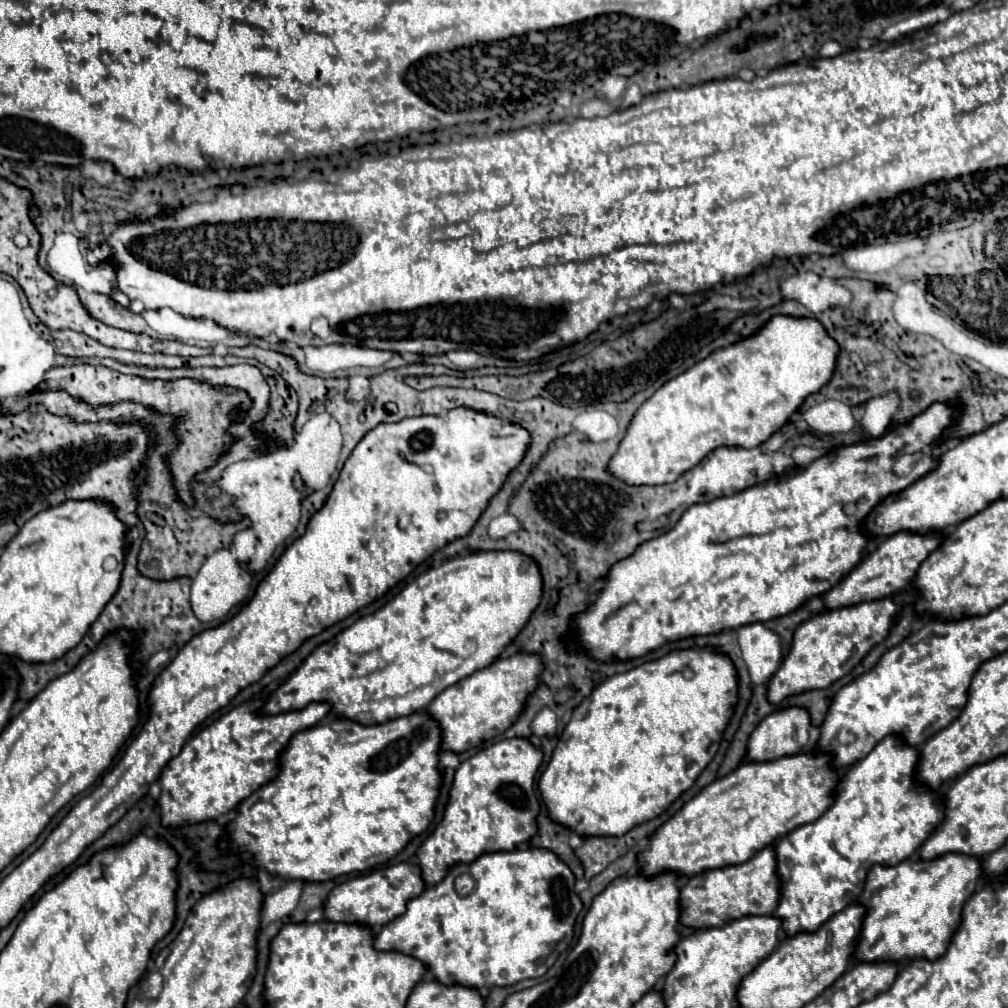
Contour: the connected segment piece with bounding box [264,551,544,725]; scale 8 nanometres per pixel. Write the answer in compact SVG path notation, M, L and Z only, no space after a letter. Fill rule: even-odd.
M474 551L474 553L456 555L452 559L446 559L440 567L430 567L428 571L418 575L412 583L408 583L392 601L388 601L376 613L358 619L352 627L344 629L328 643L322 643L310 657L304 659L304 663L298 667L298 671L292 673L292 677L272 693L270 701L264 705L264 713L282 713L282 711L292 711L292 709L302 709L310 701L328 701L332 705L334 713L338 713L342 717L352 717L354 721L360 721L366 725L372 725L372 723L384 723L388 719L404 717L414 711L424 711L432 703L432 699L436 699L446 687L456 685L460 679L472 675L476 669L484 669L484 667L492 665L500 657L500 653L518 637L518 633L524 629L524 625L528 625L532 613L536 611L536 607L542 601L542 589L544 589L544 581L542 581L542 571L540 571L538 563L520 551Z

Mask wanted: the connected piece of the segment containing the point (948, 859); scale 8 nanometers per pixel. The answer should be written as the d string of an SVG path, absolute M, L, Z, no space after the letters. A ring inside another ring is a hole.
M946 853L946 855L940 855L936 857L934 861L928 859L904 859L896 865L874 865L870 871L868 871L868 881L866 881L866 887L864 887L864 893L860 895L860 903L866 905L866 919L862 923L862 931L860 931L860 939L858 939L858 945L856 945L856 953L854 957L860 959L860 961L910 961L912 957L928 957L930 961L940 957L940 953L944 953L944 949L948 949L948 943L952 941L958 925L960 925L960 913L962 913L962 907L964 907L964 901L968 901L968 897L976 891L978 887L978 881L982 877L982 861L978 857L972 857L972 855L964 855L964 853Z

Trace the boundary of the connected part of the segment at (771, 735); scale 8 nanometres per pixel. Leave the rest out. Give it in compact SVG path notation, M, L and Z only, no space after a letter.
M786 707L760 721L748 741L750 761L772 761L788 753L800 753L808 745L810 713L804 707Z

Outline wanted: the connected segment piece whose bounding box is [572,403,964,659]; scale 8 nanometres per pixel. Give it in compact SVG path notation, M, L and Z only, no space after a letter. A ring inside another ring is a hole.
M932 403L908 423L888 429L882 437L838 447L834 457L832 453L824 455L812 465L802 469L796 467L778 479L758 483L730 497L718 497L708 503L692 505L674 529L646 541L632 557L618 561L616 569L608 573L606 587L596 599L596 605L580 613L572 625L580 625L580 637L584 637L584 645L588 645L596 657L634 659L654 651L666 641L676 641L688 635L718 633L752 621L770 621L774 617L788 615L808 599L836 587L864 559L872 539L864 535L862 521L870 515L870 511L888 495L904 491L916 479L938 467L938 459L926 455L908 475L896 475L894 461L902 453L930 453L942 443L944 431L958 423L962 409L964 405ZM848 503L856 505L852 515L844 511Z

